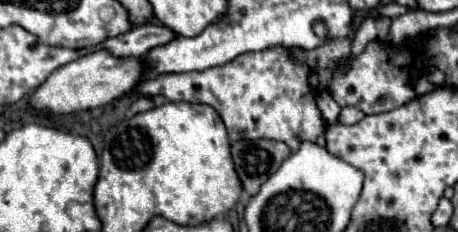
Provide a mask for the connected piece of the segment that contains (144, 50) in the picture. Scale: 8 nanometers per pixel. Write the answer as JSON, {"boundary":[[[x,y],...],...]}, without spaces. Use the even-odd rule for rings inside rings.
{"boundary":[[[145,23],[141,27],[133,27],[129,33],[107,39],[105,43],[97,45],[95,49],[107,49],[113,51],[113,55],[121,57],[143,57],[147,55],[153,47],[165,45],[177,37],[175,31],[169,31],[165,25],[155,25],[155,23]]]}

